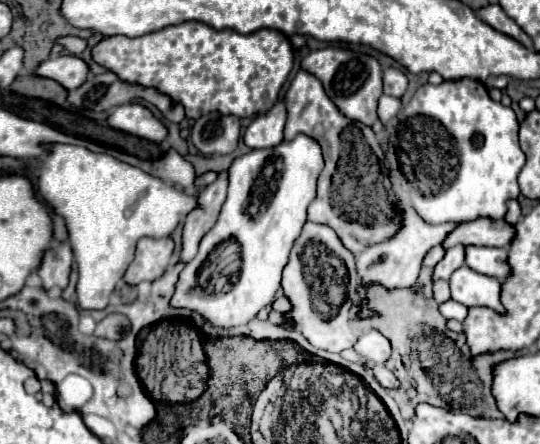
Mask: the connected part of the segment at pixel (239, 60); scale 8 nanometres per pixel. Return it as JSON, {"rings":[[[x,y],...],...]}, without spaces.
{"rings":[[[186,21],[134,39],[122,35],[104,37],[98,45],[92,47],[92,59],[108,71],[116,73],[126,83],[152,87],[158,93],[168,95],[172,103],[186,109],[186,117],[190,119],[200,119],[212,111],[236,117],[256,117],[268,113],[278,103],[278,93],[286,83],[294,63],[288,37],[276,29],[258,29],[254,33],[242,35],[234,29],[218,31],[200,21]]]}

